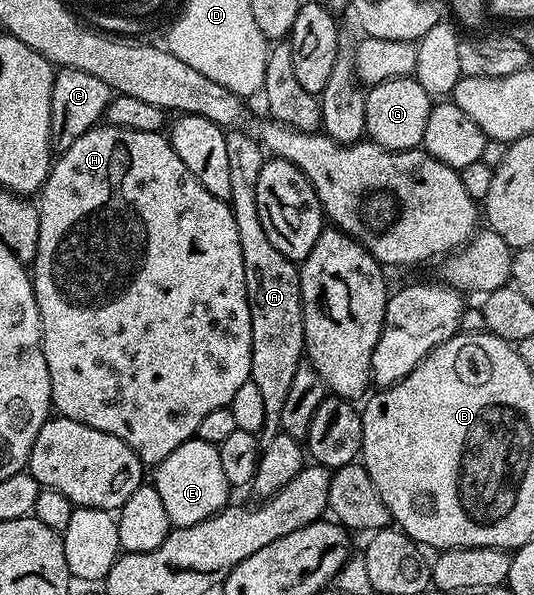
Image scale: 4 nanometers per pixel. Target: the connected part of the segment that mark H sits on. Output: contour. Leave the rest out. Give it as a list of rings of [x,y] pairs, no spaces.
[[[105,122],[87,130],[87,134],[75,138],[75,142],[71,142],[67,151],[60,153],[54,159],[49,170],[49,177],[45,179],[45,184],[39,193],[39,246],[35,258],[31,261],[31,279],[41,319],[41,349],[43,350],[43,358],[47,362],[47,374],[51,378],[52,407],[55,409],[56,415],[66,416],[75,422],[83,422],[87,426],[91,426],[95,430],[103,430],[107,434],[115,434],[115,438],[127,442],[127,446],[131,446],[131,450],[135,450],[142,465],[156,466],[161,464],[163,458],[167,458],[167,454],[171,454],[171,450],[183,446],[183,442],[194,439],[199,430],[199,422],[203,422],[206,414],[211,414],[220,408],[227,408],[235,398],[239,386],[250,383],[252,374],[251,310],[247,306],[247,286],[243,278],[243,250],[239,250],[239,230],[235,230],[235,218],[228,203],[215,198],[215,194],[211,194],[211,190],[207,190],[207,186],[203,186],[203,182],[199,182],[199,178],[195,178],[195,174],[191,174],[191,170],[187,170],[187,166],[183,166],[183,158],[179,158],[179,154],[175,154],[168,135],[161,132],[116,128],[115,125]]]

